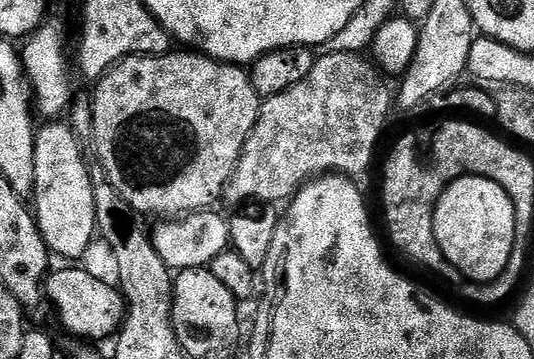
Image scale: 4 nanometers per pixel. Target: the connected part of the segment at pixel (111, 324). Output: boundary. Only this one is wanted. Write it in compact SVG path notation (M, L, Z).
M65 265L62 271L54 270L45 281L45 293L55 312L55 319L62 323L73 335L78 335L81 341L97 341L93 339L109 339L120 332L127 310L127 300L116 286L104 283L97 275L92 275L89 271L84 271L81 265Z

